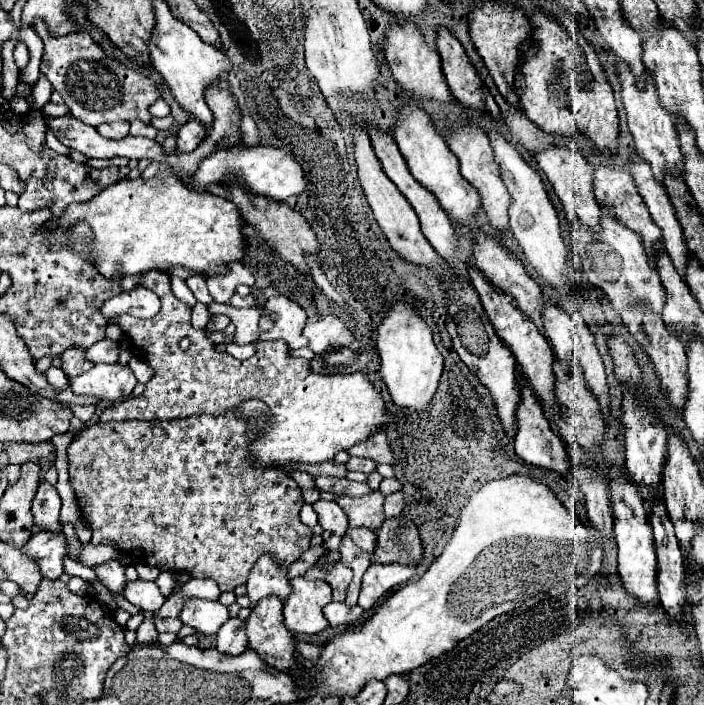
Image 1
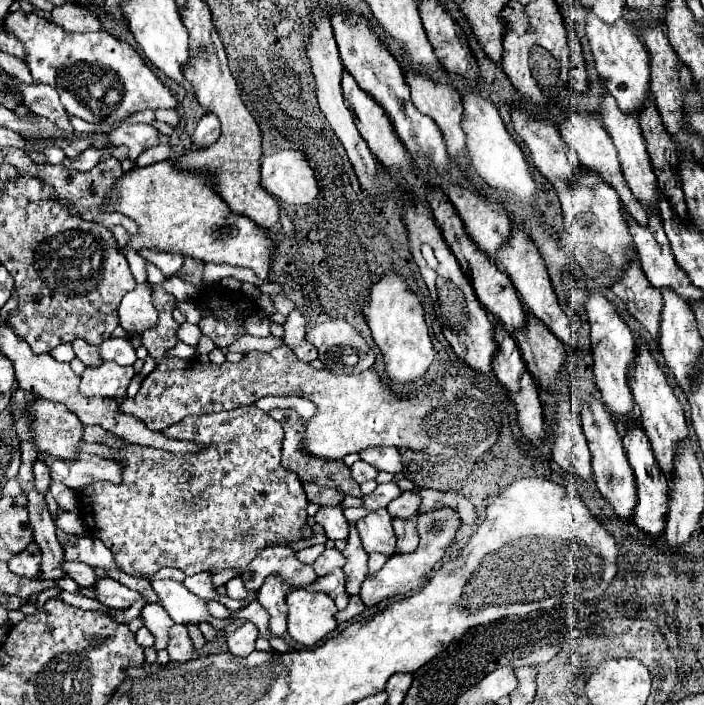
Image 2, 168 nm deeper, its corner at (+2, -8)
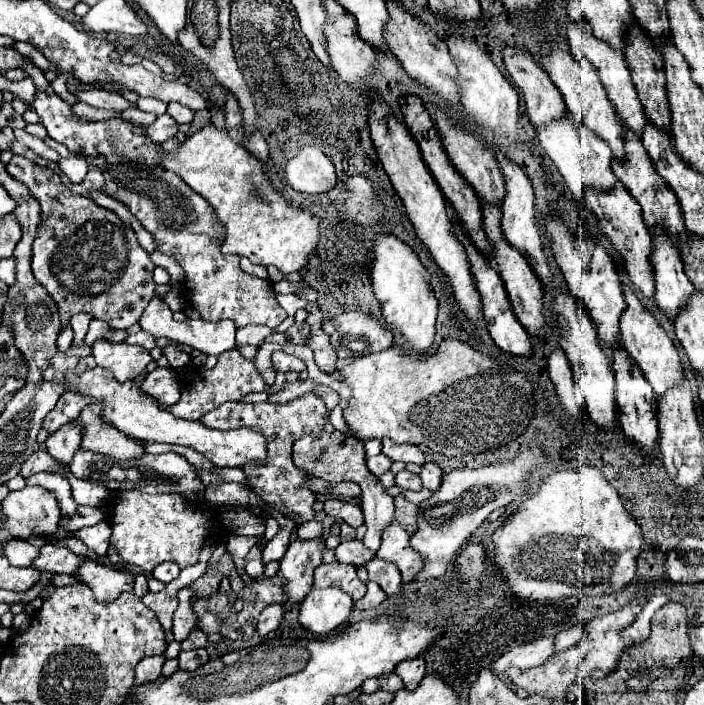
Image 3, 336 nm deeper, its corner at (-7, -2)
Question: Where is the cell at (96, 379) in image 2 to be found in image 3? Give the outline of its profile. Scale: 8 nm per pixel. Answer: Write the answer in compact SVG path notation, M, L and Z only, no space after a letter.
M98 340L92 346L92 354L96 358L96 364L100 368L106 368L114 374L114 380L126 382L138 378L152 356L142 346L130 346L130 344L110 344L106 340Z

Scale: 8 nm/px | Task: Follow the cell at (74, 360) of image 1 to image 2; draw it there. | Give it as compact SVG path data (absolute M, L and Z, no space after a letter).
M79 338L77 342L73 342L73 350L75 350L77 358L85 362L85 366L97 366L97 364L101 364L99 348L97 348L97 346L91 346L91 344L85 342L83 338Z

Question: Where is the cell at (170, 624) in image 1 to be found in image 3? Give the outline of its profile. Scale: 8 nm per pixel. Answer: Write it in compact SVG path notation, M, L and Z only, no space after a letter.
M194 648L194 650L180 650L178 654L180 660L180 668L182 670L196 670L198 666L202 666L204 662L208 662L208 652L204 648Z

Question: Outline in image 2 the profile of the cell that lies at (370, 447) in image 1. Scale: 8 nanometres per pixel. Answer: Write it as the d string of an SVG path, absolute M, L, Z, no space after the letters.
M367 448L361 452L361 460L369 462L377 470L385 470L397 474L403 470L401 452L397 448Z

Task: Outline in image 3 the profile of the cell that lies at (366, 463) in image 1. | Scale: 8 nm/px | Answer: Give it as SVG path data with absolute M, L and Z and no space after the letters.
M378 454L374 458L366 458L366 466L374 476L382 476L384 472L388 472L390 464L392 464L392 460L388 456L384 456L384 454Z

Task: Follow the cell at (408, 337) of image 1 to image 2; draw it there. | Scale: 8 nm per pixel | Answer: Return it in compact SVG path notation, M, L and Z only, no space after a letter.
M385 272L373 284L371 294L369 294L367 324L373 332L375 344L383 352L389 378L395 382L395 386L399 386L399 390L407 390L409 386L413 386L413 382L419 380L431 366L435 358L435 350L433 350L427 324L423 318L423 306L417 294L409 290L403 276L395 272Z

